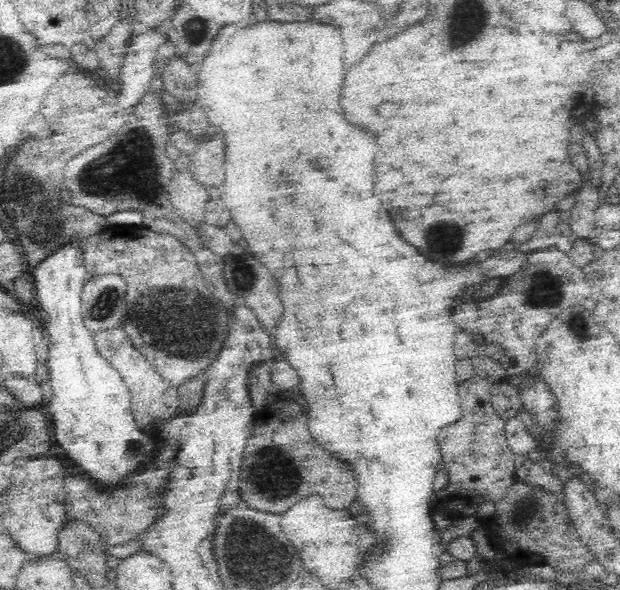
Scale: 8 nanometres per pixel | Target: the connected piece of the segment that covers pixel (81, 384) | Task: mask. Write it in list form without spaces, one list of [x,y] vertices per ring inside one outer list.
[[[68,244],[62,250],[58,250],[55,256],[50,256],[43,264],[34,270],[33,288],[36,295],[35,303],[40,304],[46,311],[44,321],[44,334],[50,341],[50,384],[52,384],[52,406],[50,406],[51,422],[54,422],[54,438],[58,444],[58,450],[64,448],[64,458],[72,464],[80,467],[85,473],[96,476],[102,484],[116,484],[122,480],[122,476],[136,470],[140,464],[148,461],[152,456],[150,450],[152,442],[144,428],[135,421],[130,402],[130,392],[124,388],[122,374],[108,362],[102,354],[98,354],[99,346],[92,336],[92,331],[84,324],[81,315],[81,294],[83,286],[90,278],[86,274],[82,263],[82,257],[78,256],[78,244]]]

